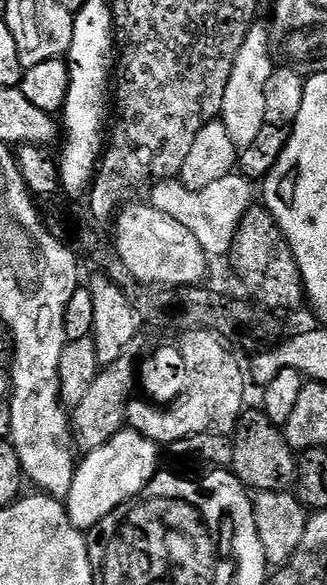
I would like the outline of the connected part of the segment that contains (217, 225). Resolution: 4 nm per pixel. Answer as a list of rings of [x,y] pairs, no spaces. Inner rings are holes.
[[[239,173],[221,177],[214,181],[214,185],[206,185],[206,189],[201,191],[190,189],[176,177],[161,179],[153,187],[156,188],[152,191],[152,199],[150,198],[151,206],[174,217],[174,221],[179,221],[181,225],[186,225],[186,229],[190,229],[190,233],[198,237],[202,249],[209,257],[227,256],[231,252],[240,222],[254,205],[253,180]]]

